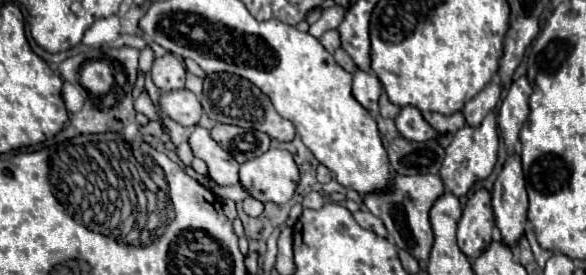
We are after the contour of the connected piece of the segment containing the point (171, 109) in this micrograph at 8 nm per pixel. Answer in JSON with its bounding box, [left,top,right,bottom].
[160,90,202,126]

